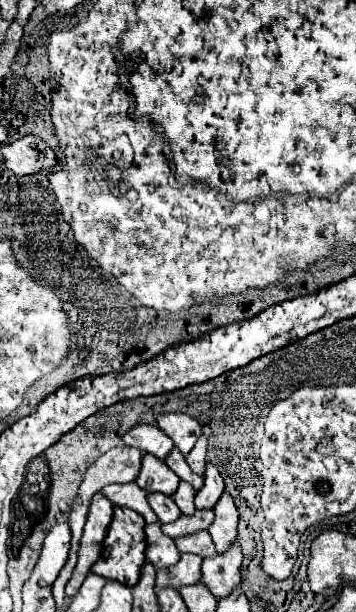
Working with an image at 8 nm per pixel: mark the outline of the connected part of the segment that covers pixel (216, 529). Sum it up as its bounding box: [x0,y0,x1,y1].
[208,492,238,552]

